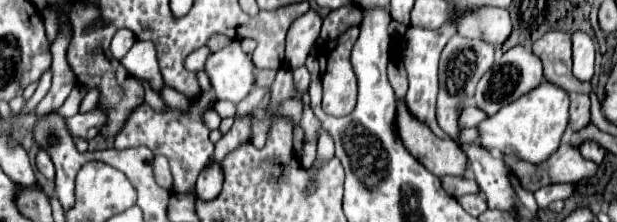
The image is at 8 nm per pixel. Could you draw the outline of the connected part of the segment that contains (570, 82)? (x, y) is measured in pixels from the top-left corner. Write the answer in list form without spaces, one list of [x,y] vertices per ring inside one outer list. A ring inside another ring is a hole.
[[[550,32],[534,42],[534,54],[544,64],[544,76],[566,92],[580,92],[582,84],[572,76],[572,42],[566,32]]]

